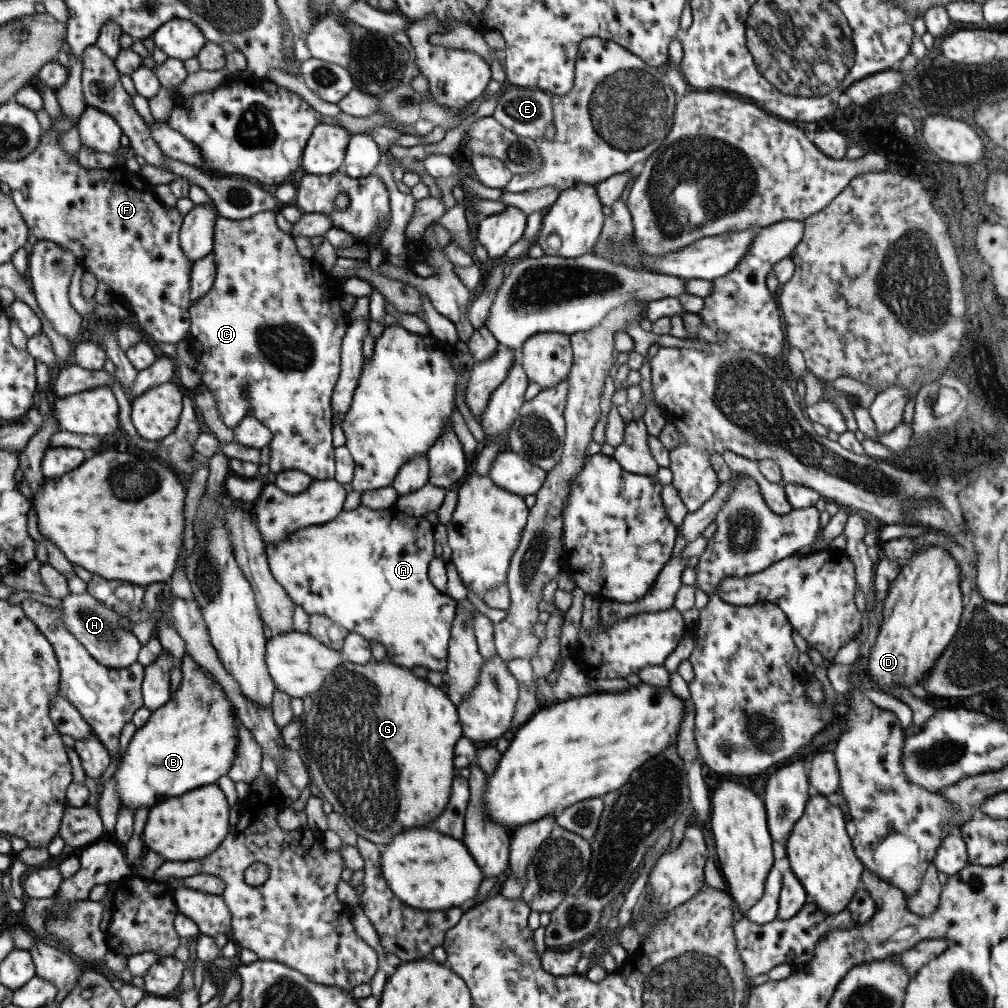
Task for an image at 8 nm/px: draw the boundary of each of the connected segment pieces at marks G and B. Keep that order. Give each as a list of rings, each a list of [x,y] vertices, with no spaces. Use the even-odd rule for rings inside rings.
[[[343,659],[310,697],[313,699],[311,710],[301,720],[303,735],[299,755],[322,800],[329,802],[332,811],[343,817],[357,837],[383,846],[393,834],[419,828],[441,814],[456,774],[453,749],[462,737],[456,707],[443,686],[431,686],[426,679],[413,676],[409,668],[386,659],[373,659],[361,665]]]
[[[186,652],[180,662],[181,680],[172,692],[173,697],[152,710],[147,722],[136,729],[114,770],[120,800],[118,811],[123,807],[151,808],[167,796],[179,796],[211,784],[231,768],[238,726],[230,700],[219,686],[207,682]]]

